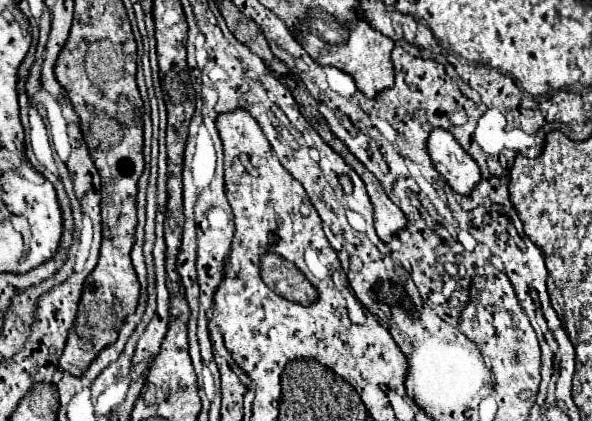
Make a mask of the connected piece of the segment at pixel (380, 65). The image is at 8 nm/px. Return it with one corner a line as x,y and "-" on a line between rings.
347,20
347,36
343,44
335,44
335,48
327,48
327,66
335,66
347,72
359,90
367,98
375,98
381,90
393,86
393,62
391,62
393,40
375,32
365,20

